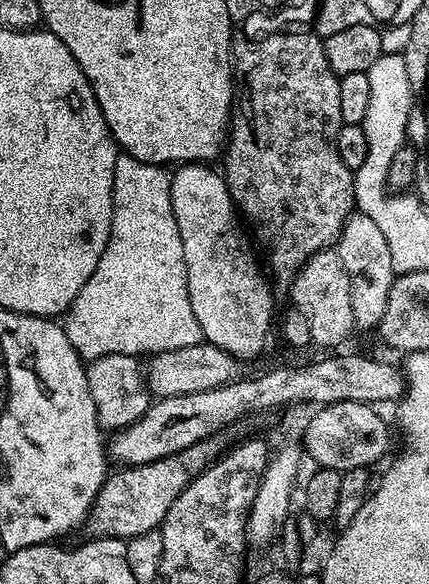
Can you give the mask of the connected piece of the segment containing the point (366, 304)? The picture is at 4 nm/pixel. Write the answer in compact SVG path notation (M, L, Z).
M352 213L339 235L337 250L341 257L341 265L345 265L345 273L349 273L349 297L353 300L355 326L360 332L374 332L381 317L385 317L389 289L397 278L393 257L389 253L389 241L371 215Z

